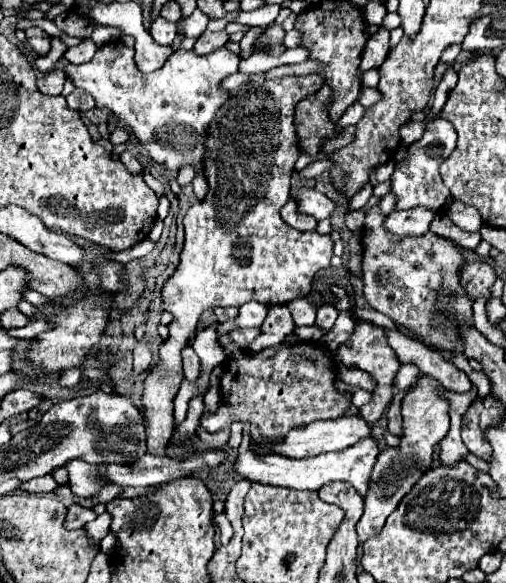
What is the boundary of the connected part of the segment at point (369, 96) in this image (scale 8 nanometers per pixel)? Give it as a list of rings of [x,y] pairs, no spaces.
[[[362,87],[362,89],[360,89],[358,101],[360,101],[364,107],[372,107],[372,105],[376,105],[380,99],[382,99],[380,89],[376,89],[376,87]]]

